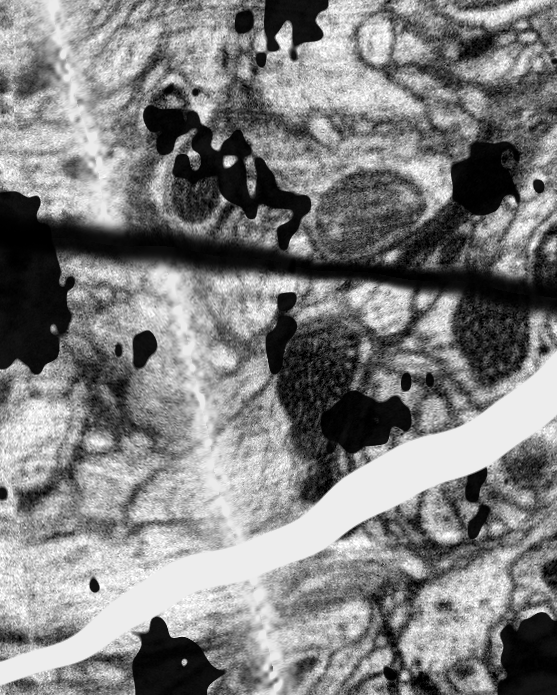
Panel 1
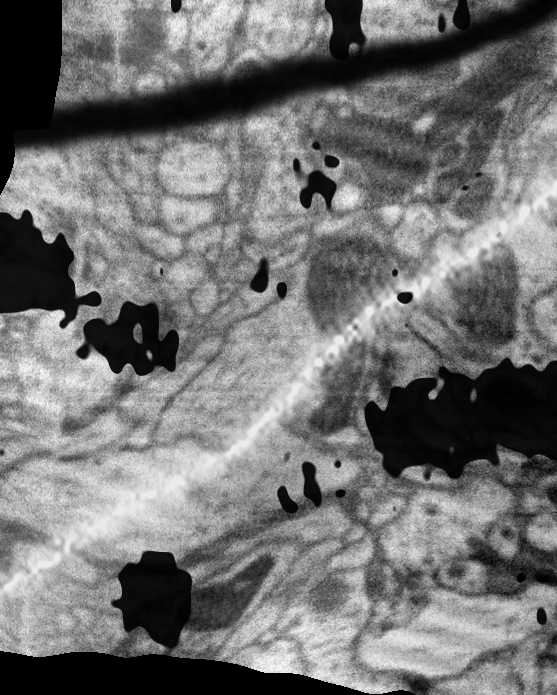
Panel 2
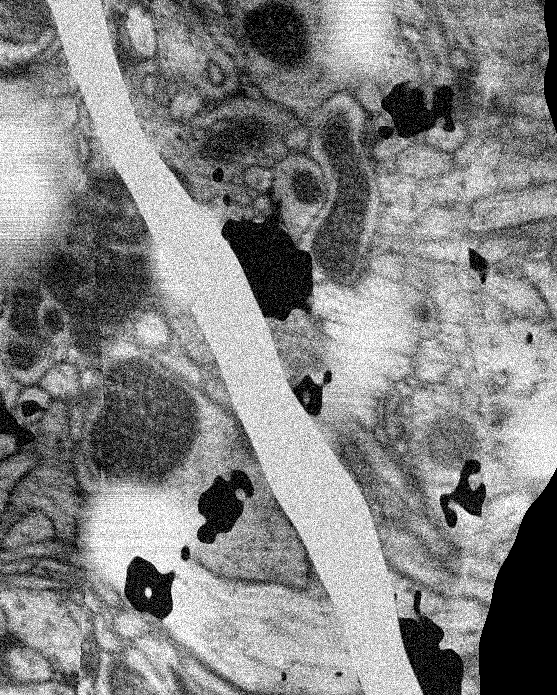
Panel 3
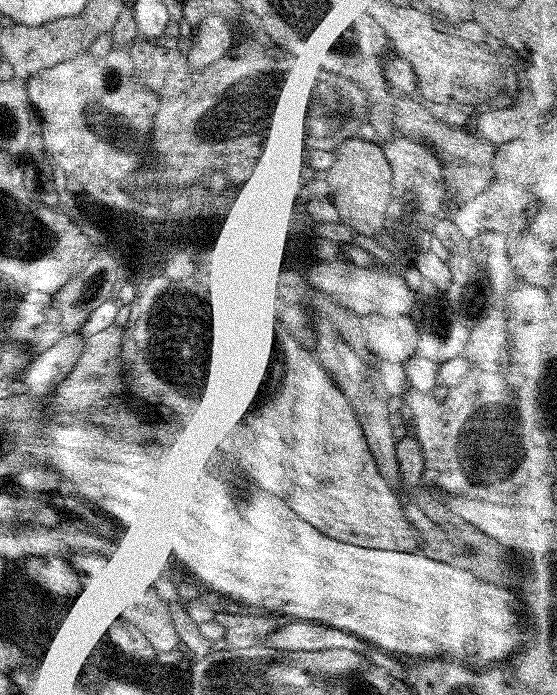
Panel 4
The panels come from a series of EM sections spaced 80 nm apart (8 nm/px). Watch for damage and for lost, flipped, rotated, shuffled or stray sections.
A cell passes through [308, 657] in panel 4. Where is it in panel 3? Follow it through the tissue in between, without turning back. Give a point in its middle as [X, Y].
[131, 694]

